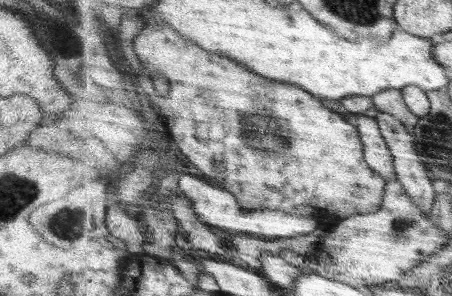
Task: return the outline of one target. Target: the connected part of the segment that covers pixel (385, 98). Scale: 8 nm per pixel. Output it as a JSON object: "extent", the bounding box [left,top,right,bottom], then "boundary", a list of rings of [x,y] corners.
{"extent":[373,89,422,134],"boundary":[[[386,89],[373,96],[373,99],[380,111],[395,115],[404,122],[409,133],[415,134],[422,118],[409,108],[402,89]]]}

